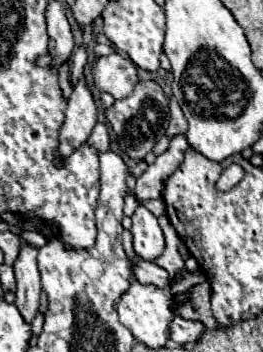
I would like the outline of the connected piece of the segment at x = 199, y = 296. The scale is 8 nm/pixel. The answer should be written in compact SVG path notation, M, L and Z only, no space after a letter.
M209 283L193 285L185 293L189 295L185 301L179 301L177 295L171 295L173 311L179 317L187 319L187 321L199 321L199 323L203 323L209 329L219 327L217 321L213 321L213 315L211 315L211 309L209 309L209 299L211 299L211 287L209 287Z

